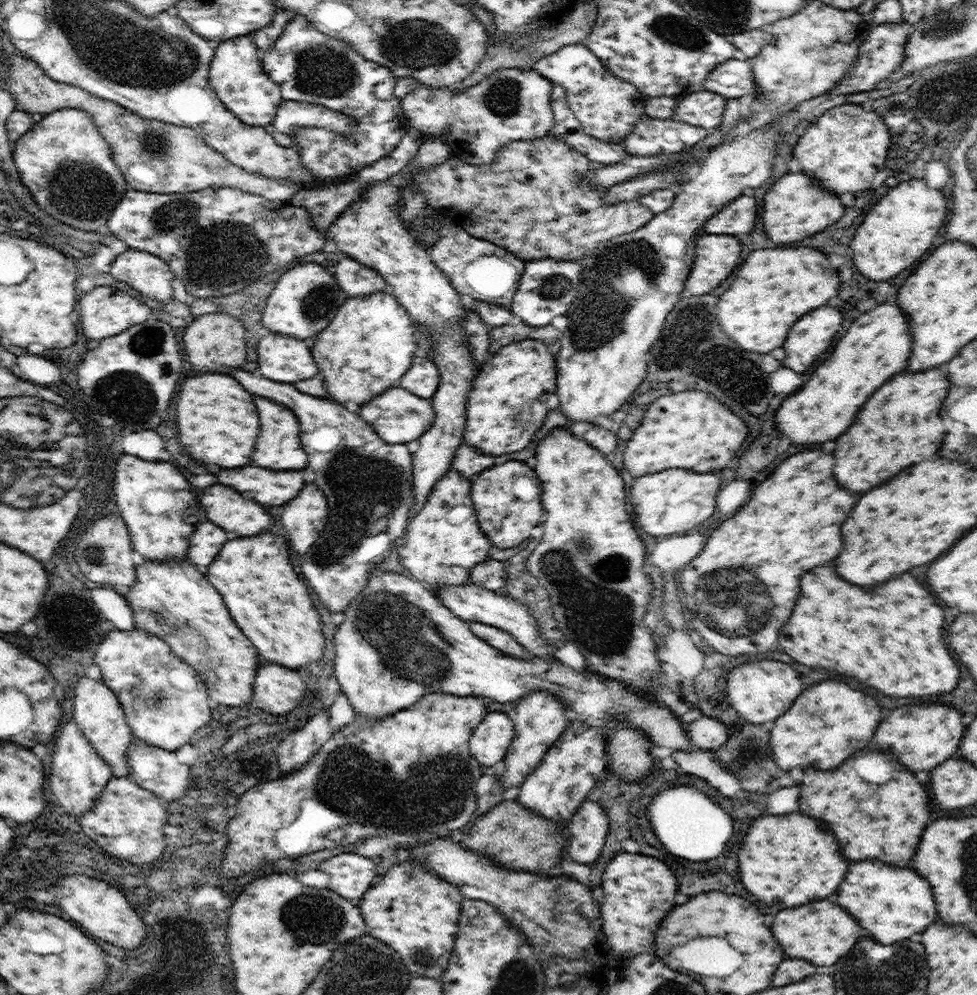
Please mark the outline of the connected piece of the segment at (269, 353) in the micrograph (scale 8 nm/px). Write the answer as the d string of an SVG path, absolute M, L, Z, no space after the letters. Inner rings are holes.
M267 331L257 344L260 372L276 382L298 382L316 376L310 346L294 336Z

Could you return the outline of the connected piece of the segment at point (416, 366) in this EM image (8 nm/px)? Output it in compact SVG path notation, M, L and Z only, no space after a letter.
M415 356L398 385L420 398L431 399L439 387L439 380L440 373L436 363L428 358Z

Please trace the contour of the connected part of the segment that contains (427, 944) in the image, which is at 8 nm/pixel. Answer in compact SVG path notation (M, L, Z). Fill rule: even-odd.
M403 861L392 865L374 882L363 894L359 907L367 932L402 956L412 978L440 978L454 950L462 899L457 886L441 879L420 861Z

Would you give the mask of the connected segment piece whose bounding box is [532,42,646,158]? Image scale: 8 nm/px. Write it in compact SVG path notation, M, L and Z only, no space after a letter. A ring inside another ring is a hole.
M584 44L567 45L533 65L534 71L565 88L567 104L582 128L594 138L611 144L623 158L627 155L619 142L630 134L636 121L645 114L646 96L633 84L612 75Z

